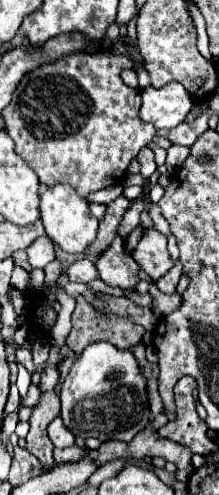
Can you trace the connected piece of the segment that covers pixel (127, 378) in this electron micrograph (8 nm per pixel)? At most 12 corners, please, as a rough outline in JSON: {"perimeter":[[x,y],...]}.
{"perimeter":[[85,347],[61,385],[81,439],[129,443],[151,421],[129,351]]}

